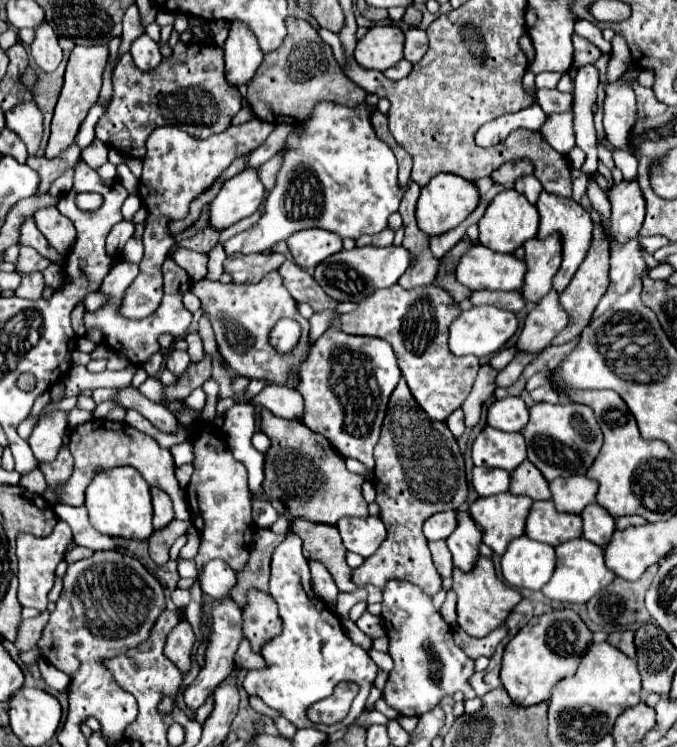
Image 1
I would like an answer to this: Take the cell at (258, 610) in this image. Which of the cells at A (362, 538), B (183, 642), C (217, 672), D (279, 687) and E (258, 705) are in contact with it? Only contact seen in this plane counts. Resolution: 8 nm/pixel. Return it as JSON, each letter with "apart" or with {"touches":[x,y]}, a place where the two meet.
{"A":"apart","B":"apart","C":{"touches":[241,623]},"D":{"touches":[279,616]},"E":"apart"}

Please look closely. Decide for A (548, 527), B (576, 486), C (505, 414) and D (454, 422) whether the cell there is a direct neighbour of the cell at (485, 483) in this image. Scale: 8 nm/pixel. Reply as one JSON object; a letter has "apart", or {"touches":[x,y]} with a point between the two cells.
{"A":"apart","B":"apart","C":"apart","D":"apart"}

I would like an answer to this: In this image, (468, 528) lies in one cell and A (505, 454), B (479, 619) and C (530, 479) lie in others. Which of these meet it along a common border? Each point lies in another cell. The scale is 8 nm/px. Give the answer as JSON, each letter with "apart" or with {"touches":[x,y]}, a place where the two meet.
{"A":"apart","B":{"touches":[468,572]},"C":"apart"}

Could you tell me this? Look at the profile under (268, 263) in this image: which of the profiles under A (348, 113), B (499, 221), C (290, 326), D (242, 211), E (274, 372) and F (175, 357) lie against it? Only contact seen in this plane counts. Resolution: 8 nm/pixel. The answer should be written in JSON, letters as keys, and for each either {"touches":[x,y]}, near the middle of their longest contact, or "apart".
{"A":{"touches":[253,253]},"B":"apart","C":"apart","D":"apart","E":{"touches":[254,283]},"F":"apart"}

